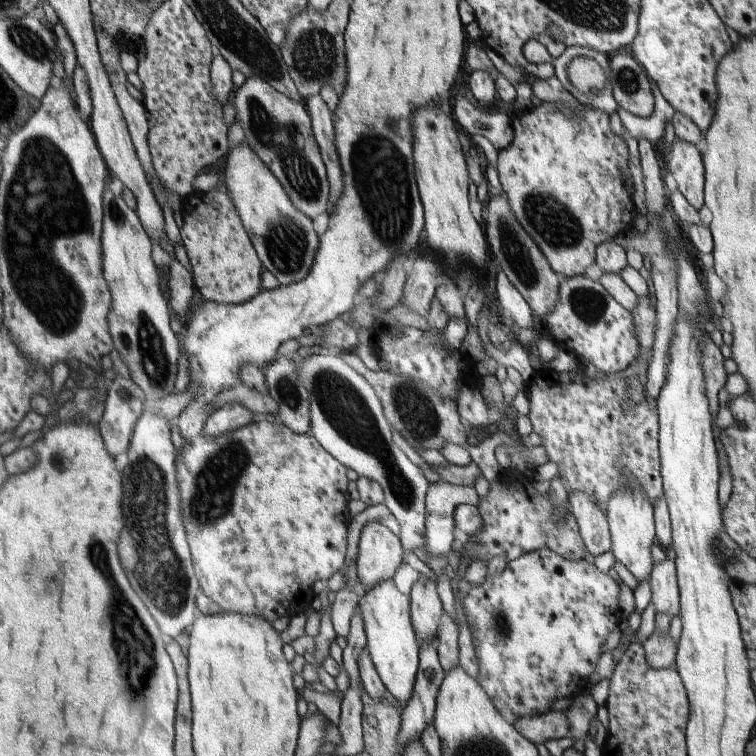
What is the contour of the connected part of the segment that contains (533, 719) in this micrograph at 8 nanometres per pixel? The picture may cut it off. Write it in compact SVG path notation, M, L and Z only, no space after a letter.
M562 705L552 708L547 714L520 717L514 720L518 732L534 744L544 743L548 739L560 739L570 736L568 719L563 713Z

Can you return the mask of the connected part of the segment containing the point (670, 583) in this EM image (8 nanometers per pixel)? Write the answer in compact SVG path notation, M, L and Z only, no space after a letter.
M666 557L664 560L653 562L650 578L651 601L656 612L665 612L672 617L678 615L681 604L675 561Z

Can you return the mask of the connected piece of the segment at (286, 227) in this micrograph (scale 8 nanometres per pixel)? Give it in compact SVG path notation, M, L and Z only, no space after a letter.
M246 142L231 146L223 164L225 182L261 264L272 272L282 287L300 283L313 268L314 254L318 250L312 219L290 200L281 181Z

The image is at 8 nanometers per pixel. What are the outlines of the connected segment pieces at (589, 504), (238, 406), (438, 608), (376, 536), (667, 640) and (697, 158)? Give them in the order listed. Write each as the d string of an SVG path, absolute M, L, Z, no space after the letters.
M572 491L568 500L586 550L595 557L610 551L611 534L607 516L595 496L584 491Z
M227 402L220 408L213 411L206 421L204 431L205 435L222 436L227 432L245 427L253 421L253 412L239 402Z
M419 575L414 582L410 595L413 604L413 625L422 640L434 641L444 616L442 601L436 591L437 581Z
M368 521L361 532L355 560L363 588L368 590L390 580L401 566L402 547L398 534L378 521Z
M654 629L652 634L643 642L643 648L650 667L669 669L676 662L677 642L669 633L660 633Z
M676 138L667 162L677 189L699 210L705 204L705 168L700 151L696 149L696 145Z

